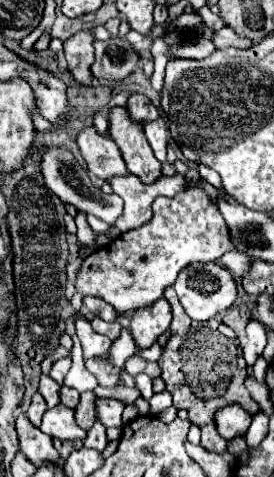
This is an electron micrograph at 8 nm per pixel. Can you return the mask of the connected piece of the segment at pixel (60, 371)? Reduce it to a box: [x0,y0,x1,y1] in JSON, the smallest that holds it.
[50,356,72,382]

